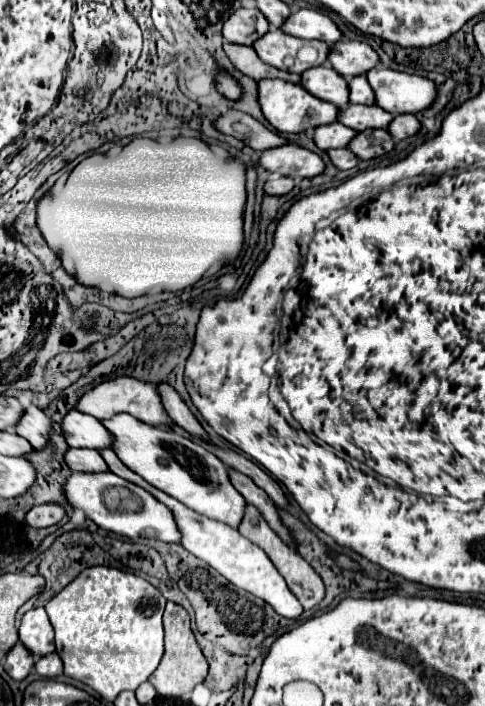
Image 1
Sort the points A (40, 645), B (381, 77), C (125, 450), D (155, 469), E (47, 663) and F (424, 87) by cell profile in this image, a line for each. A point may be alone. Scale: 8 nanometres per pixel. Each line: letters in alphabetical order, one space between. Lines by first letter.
A
B F
C D
E

